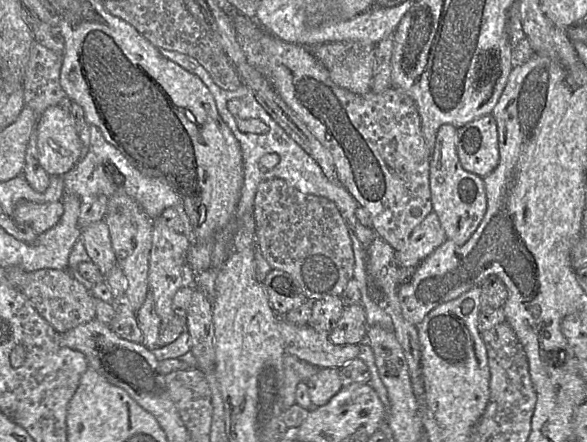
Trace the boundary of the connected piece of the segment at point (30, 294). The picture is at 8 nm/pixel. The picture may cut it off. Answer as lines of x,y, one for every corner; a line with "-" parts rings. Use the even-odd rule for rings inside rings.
41,269
27,274
23,293
40,316
58,333
63,334
96,317
94,297
76,281
69,270

